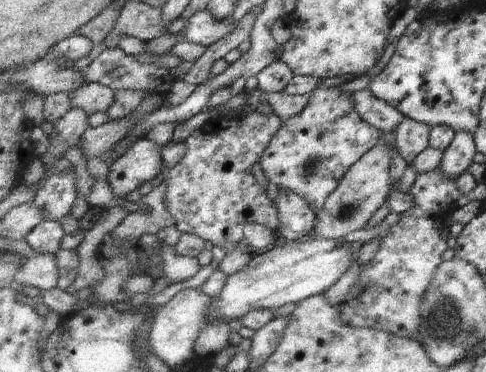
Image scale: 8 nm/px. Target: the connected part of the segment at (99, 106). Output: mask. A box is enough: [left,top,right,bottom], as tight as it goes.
[70,83,117,116]

